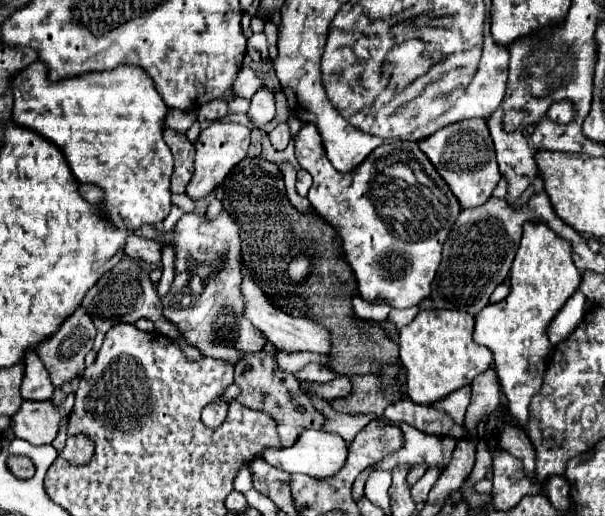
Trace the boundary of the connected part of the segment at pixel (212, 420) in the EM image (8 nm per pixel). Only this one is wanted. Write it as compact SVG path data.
M217 398L217 400L209 402L209 404L203 408L203 412L201 412L203 424L209 426L209 428L219 426L219 424L225 420L225 416L227 416L229 404L231 404L231 400L223 400L223 398Z

